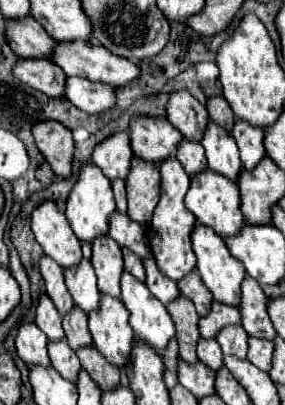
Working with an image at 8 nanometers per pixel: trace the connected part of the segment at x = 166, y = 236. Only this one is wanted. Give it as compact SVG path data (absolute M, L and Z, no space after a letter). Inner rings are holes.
M172 156L160 162L160 200L154 210L154 218L146 228L146 236L150 240L150 250L158 262L162 274L172 280L184 278L194 270L194 252L190 246L190 230L196 224L196 218L186 210L184 196L190 186L190 176L182 170L182 164Z

